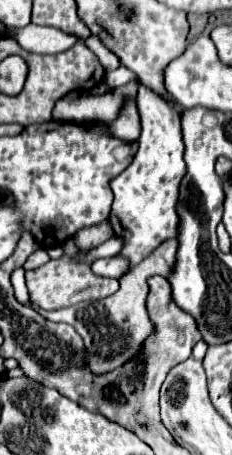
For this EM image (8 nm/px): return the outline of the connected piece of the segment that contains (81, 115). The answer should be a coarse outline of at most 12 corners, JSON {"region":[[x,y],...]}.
{"region":[[136,82],[104,96],[62,98],[52,116],[86,124],[114,120],[126,98],[136,98]]}

